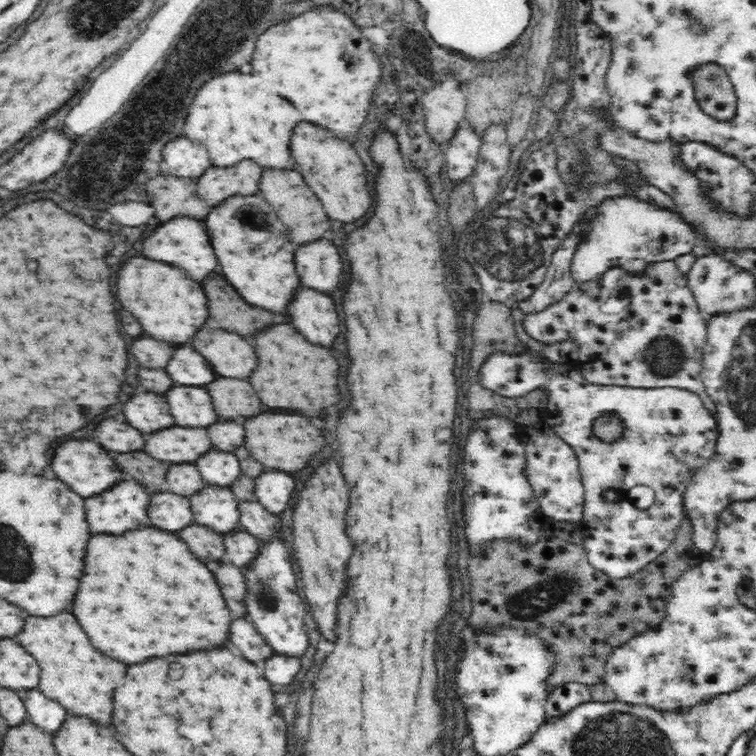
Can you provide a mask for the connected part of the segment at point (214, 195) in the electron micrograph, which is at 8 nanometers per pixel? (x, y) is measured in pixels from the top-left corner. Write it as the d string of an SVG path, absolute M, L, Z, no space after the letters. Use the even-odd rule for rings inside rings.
M240 162L232 168L210 168L198 180L198 196L210 206L218 206L232 196L250 196L258 192L262 168L256 162Z

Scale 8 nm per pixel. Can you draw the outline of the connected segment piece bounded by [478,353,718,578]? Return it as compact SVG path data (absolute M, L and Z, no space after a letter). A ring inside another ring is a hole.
M497 353L484 362L482 369L479 370L478 381L506 397L526 394L542 384L548 386L550 394L548 394L546 418L550 418L550 426L558 430L558 436L576 448L574 451L580 463L580 474L584 485L584 518L581 518L579 526L584 524L586 528L590 528L586 534L588 538L584 538L588 540L588 544L585 544L588 561L596 569L606 571L611 578L626 578L640 570L642 566L646 566L646 562L652 562L654 558L662 554L676 537L682 518L686 518L682 492L686 490L690 482L688 470L692 470L694 474L696 468L702 469L706 466L706 462L714 454L718 426L716 426L716 419L712 416L712 412L703 405L700 397L686 389L663 386L634 390L634 388L620 388L620 386L592 386L572 368L574 366L558 364L546 367L530 355ZM608 412L614 412L622 424L622 434L614 442L603 440L594 432L596 418ZM636 484L646 484L655 492L655 500L646 510L638 510L626 500L618 504L606 504L600 496L600 492L608 486L628 490L630 486L636 486Z

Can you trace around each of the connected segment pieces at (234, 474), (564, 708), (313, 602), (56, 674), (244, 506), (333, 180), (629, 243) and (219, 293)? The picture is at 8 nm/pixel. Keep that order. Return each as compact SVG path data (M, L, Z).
M210 452L206 454L206 458L200 458L196 462L198 470L202 472L205 482L214 484L214 486L222 486L229 488L238 480L238 476L242 474L240 462L236 456L228 454L228 452Z
M569 682L562 684L548 695L545 704L545 722L552 722L554 718L562 718L572 712L580 704L590 702L590 688L587 684L579 682Z
M334 462L320 466L306 488L300 492L298 506L294 510L294 528L292 528L292 556L300 568L300 582L304 598L316 618L316 624L322 636L328 642L336 642L338 634L338 604L348 590L346 566L352 556L352 538L346 534L346 510L350 506L348 486L342 478L340 468Z
M58 614L50 618L26 618L26 630L18 634L18 640L42 668L40 690L44 696L60 702L68 712L76 716L88 716L92 720L110 722L114 712L114 690L118 676L126 676L126 666L110 656L100 654L76 622L74 614Z
M239 502L241 528L261 541L271 540L278 532L278 516L256 502Z
M300 122L294 128L292 150L298 162L296 170L300 174L306 174L306 182L310 182L312 190L318 194L318 198L322 198L324 210L332 220L350 224L360 220L372 208L374 200L370 192L368 172L350 142L336 138L334 134L330 134L320 126L314 126L310 122Z
M628 196L604 199L596 208L596 218L590 224L580 223L579 230L586 231L588 237L572 260L571 275L576 283L600 278L612 267L637 271L653 262L674 261L678 256L692 253L698 240L693 227L680 213Z
M206 278L202 286L210 300L210 318L218 322L218 328L252 336L276 322L274 314L250 306L224 278Z

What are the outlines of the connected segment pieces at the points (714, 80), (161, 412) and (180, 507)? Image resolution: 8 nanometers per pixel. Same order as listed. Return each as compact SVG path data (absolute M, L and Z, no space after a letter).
M706 66L698 74L698 98L702 98L702 108L707 114L719 120L730 120L734 116L734 88L730 80L718 66Z
M154 394L132 396L124 406L124 416L134 428L138 428L146 434L176 426L166 398L154 396Z
M172 492L156 494L150 500L150 518L156 528L170 532L182 530L182 526L190 526L194 522L190 500Z

